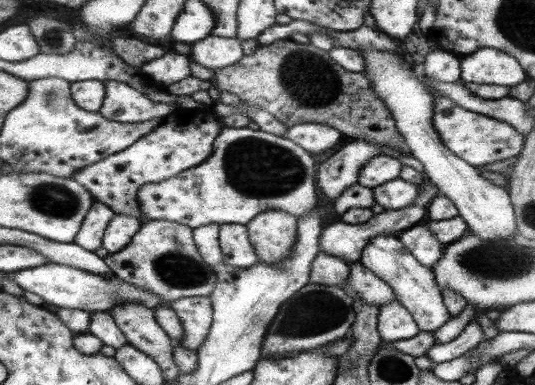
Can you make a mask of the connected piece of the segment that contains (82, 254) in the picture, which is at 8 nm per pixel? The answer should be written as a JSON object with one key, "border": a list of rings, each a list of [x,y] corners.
{"border":[[[39,235],[35,236],[33,242],[35,246],[31,248],[47,256],[51,263],[69,265],[101,275],[101,277],[113,277],[113,272],[107,266],[104,258],[99,257],[95,252],[85,250],[74,242],[51,242]]]}

